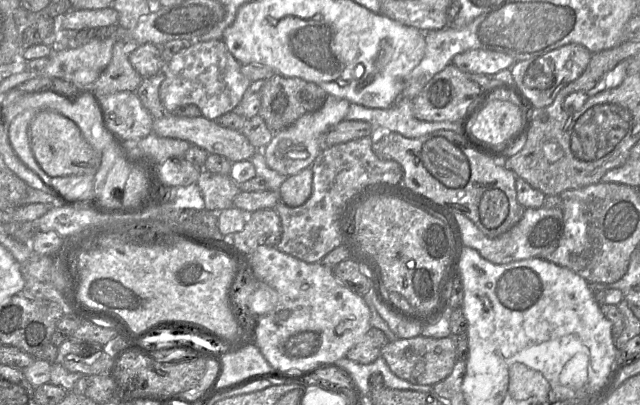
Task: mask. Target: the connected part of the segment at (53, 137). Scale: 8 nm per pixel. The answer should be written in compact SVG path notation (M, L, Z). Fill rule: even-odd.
M50 110L35 115L29 126L33 155L50 177L94 174L101 163L100 154L83 137L79 127L69 118Z

